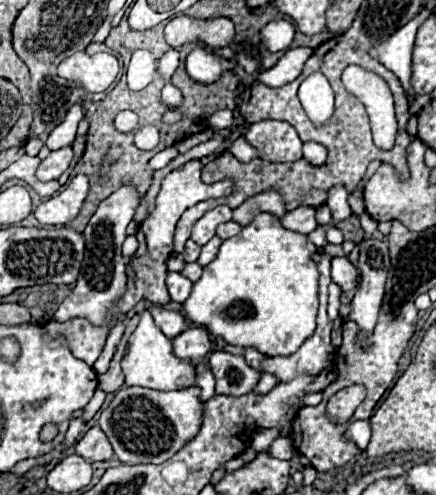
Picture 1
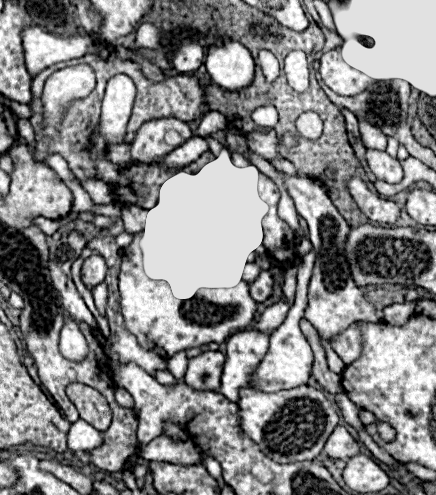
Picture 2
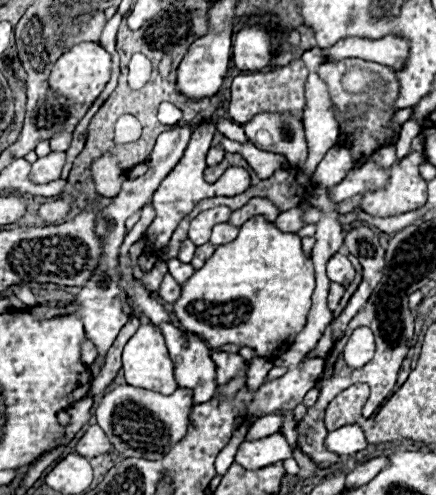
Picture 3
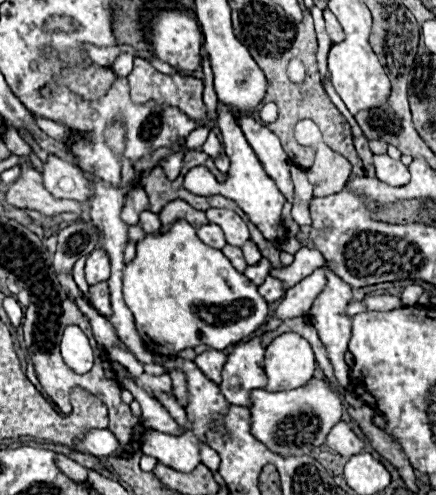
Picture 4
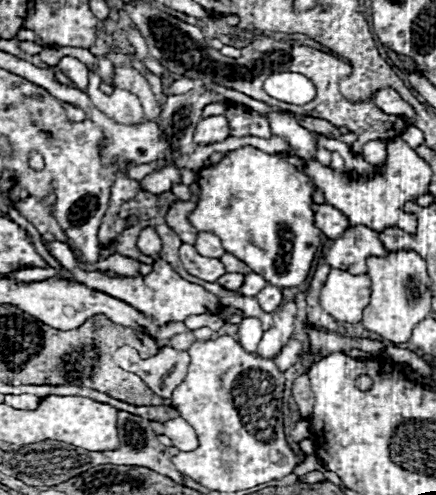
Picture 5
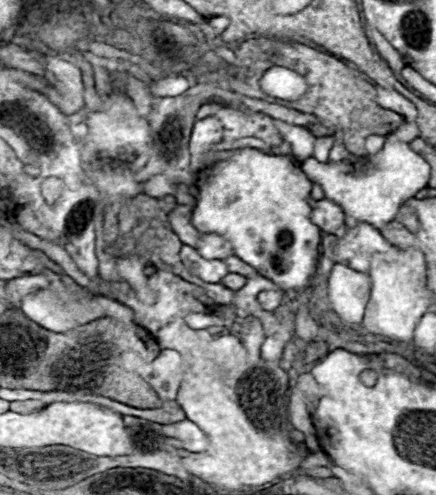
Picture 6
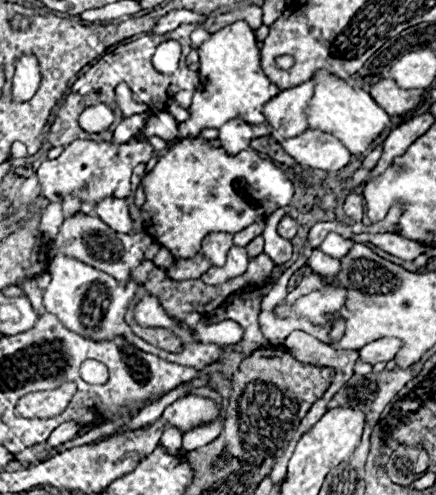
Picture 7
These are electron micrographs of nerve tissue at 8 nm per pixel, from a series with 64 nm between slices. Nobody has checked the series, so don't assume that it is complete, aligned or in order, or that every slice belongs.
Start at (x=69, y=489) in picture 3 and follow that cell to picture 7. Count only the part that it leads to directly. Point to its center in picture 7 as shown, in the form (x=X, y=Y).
(x=416, y=70)

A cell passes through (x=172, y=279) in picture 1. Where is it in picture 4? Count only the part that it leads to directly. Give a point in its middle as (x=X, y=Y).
(x=272, y=290)

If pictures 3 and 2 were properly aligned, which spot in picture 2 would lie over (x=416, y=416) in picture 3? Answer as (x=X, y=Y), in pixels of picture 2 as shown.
(x=19, y=416)

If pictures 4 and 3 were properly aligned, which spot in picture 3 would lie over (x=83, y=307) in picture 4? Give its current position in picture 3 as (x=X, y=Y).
(x=352, y=307)

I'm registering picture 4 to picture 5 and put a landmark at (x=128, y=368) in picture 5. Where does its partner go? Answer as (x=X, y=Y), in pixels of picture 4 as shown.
(x=317, y=135)

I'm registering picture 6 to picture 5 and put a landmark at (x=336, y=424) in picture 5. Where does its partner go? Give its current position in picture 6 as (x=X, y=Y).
(x=342, y=421)

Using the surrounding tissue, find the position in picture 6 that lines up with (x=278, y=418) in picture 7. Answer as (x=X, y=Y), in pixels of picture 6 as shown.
(x=91, y=376)

